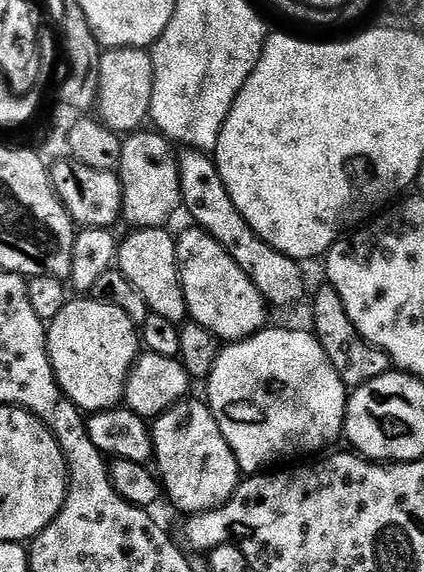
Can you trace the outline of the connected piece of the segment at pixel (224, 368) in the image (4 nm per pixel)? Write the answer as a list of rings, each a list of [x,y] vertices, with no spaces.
[[[266,326],[260,332],[254,334],[254,336],[248,336],[246,340],[235,340],[226,343],[217,353],[217,357],[213,362],[213,368],[209,371],[207,383],[209,383],[209,396],[207,395],[209,409],[213,412],[215,422],[223,434],[227,446],[231,446],[237,467],[241,469],[242,473],[261,474],[270,466],[280,465],[277,463],[280,460],[287,459],[288,456],[301,456],[304,452],[318,451],[317,453],[320,453],[322,450],[325,450],[320,450],[320,448],[327,447],[336,436],[340,437],[342,435],[345,422],[347,389],[345,383],[339,378],[339,374],[335,374],[335,366],[331,366],[323,346],[317,341],[312,331],[296,332],[293,328],[272,328],[272,326]]]

